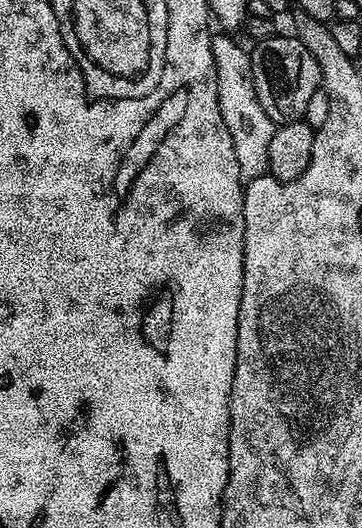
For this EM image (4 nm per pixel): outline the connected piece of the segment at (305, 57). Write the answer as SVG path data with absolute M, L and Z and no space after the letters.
M298 37L261 38L254 43L250 51L253 68L253 84L257 88L257 100L261 100L261 108L276 124L300 121L313 92L321 88L321 75L317 60L299 42Z

